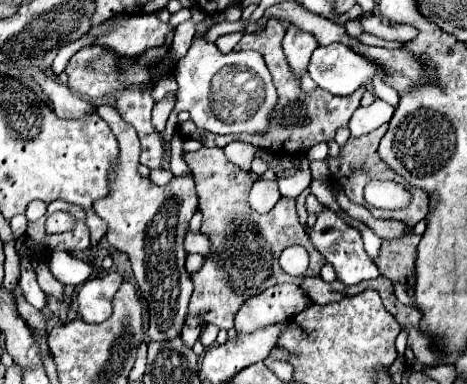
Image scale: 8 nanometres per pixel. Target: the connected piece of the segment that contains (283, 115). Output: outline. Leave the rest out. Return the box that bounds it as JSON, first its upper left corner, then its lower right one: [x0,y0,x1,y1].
[179,19,365,155]

